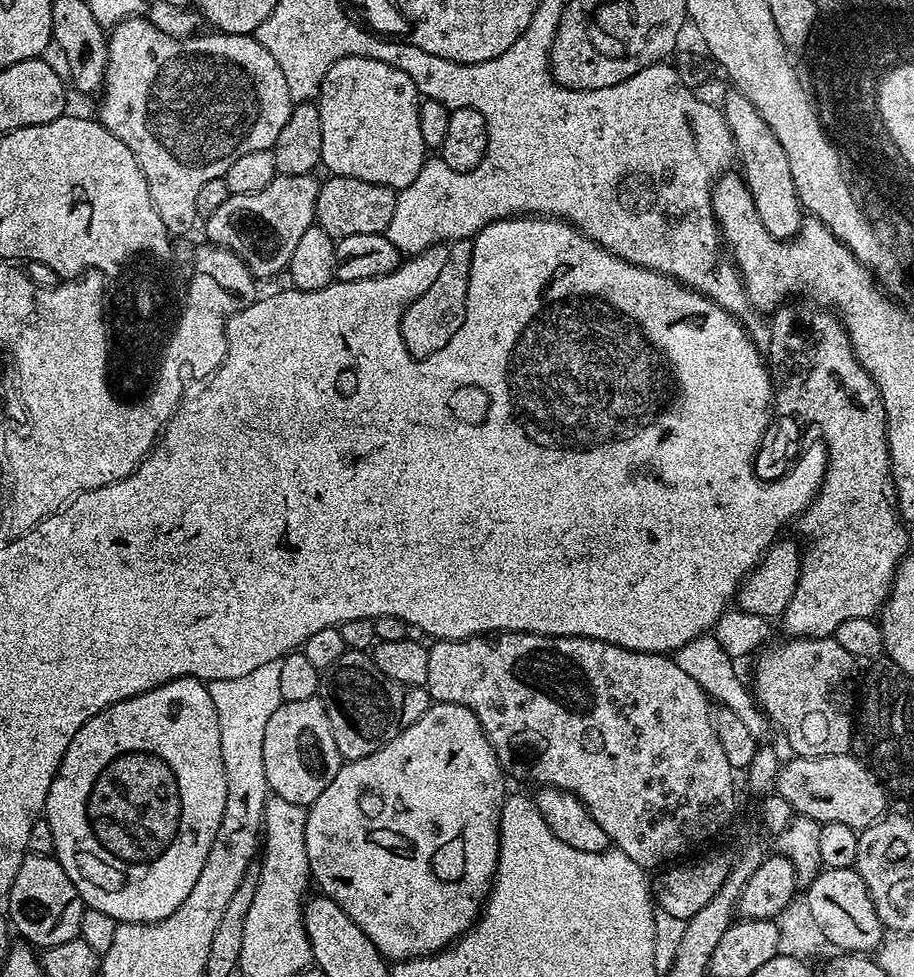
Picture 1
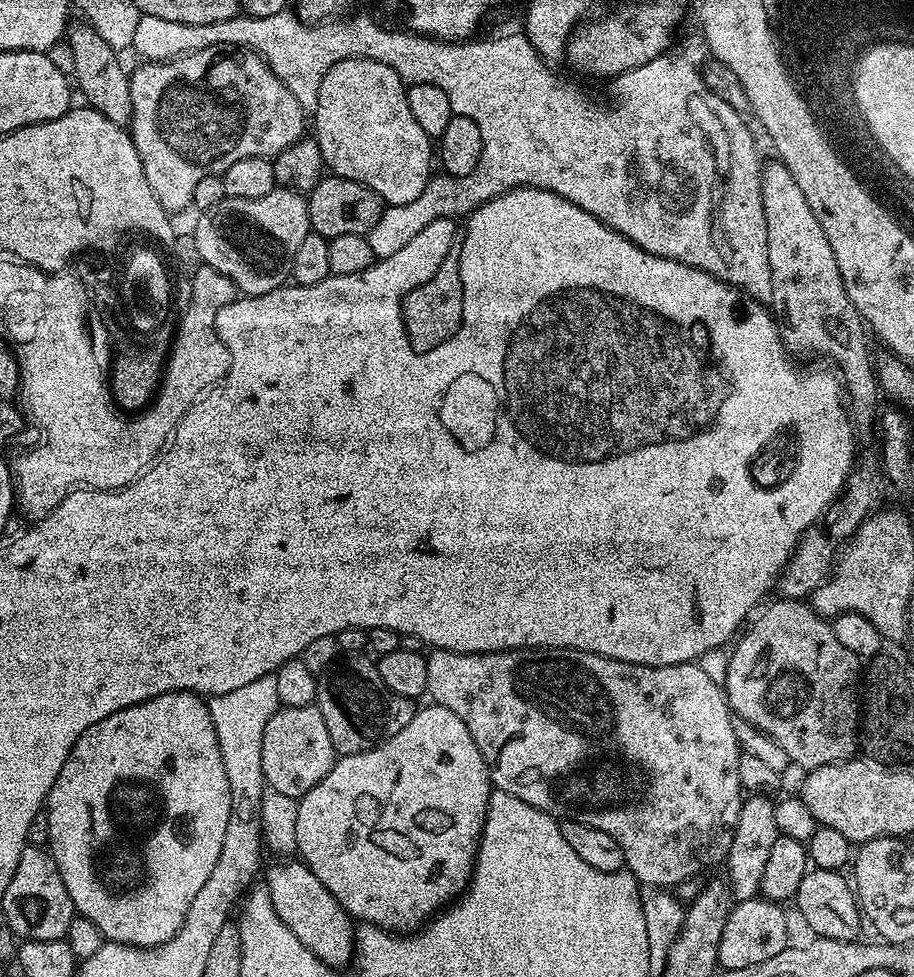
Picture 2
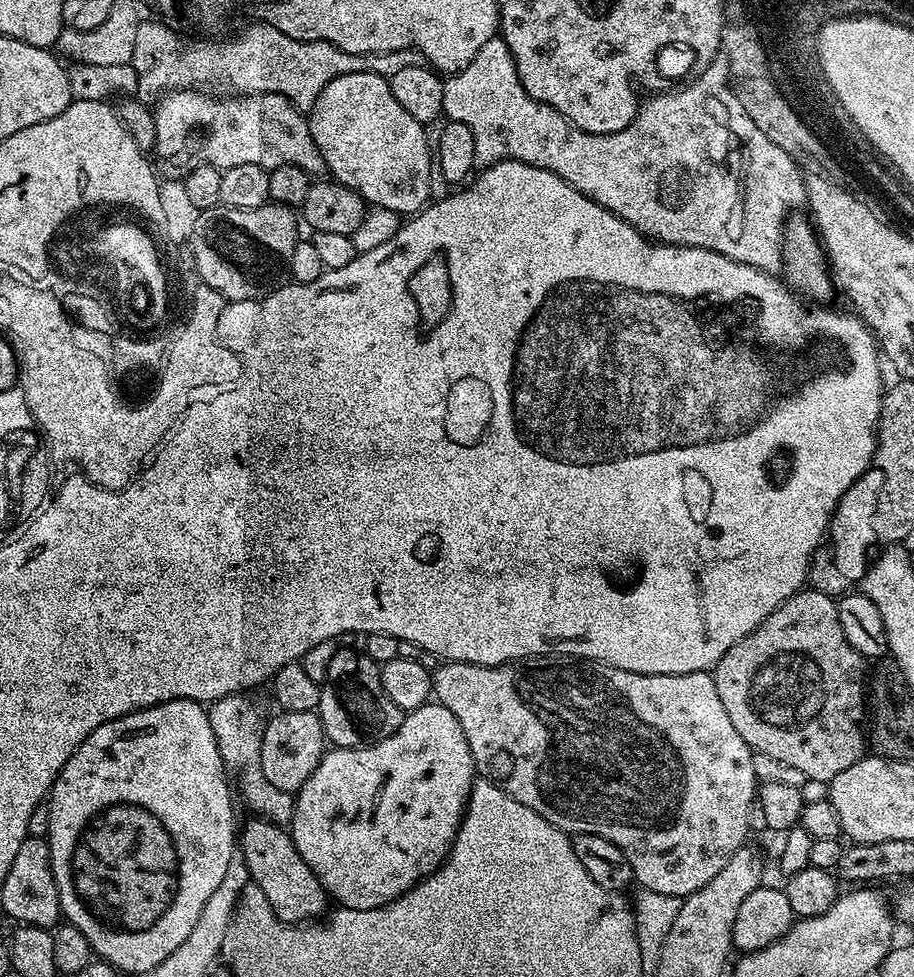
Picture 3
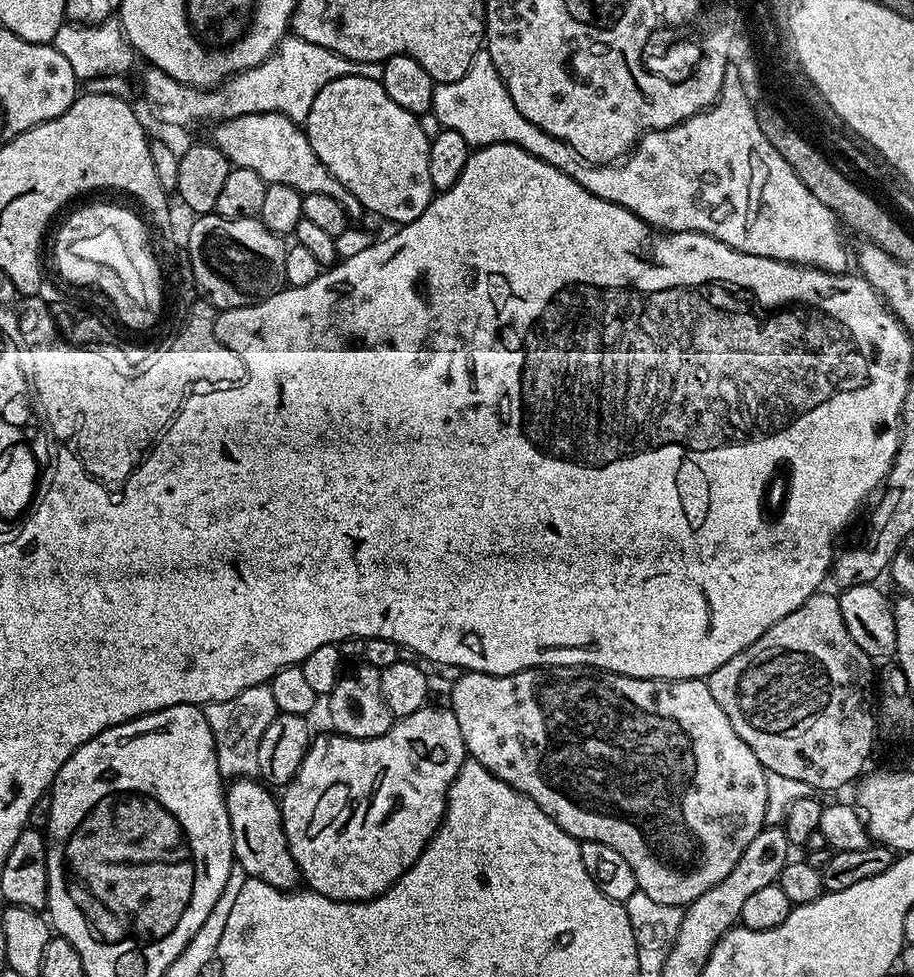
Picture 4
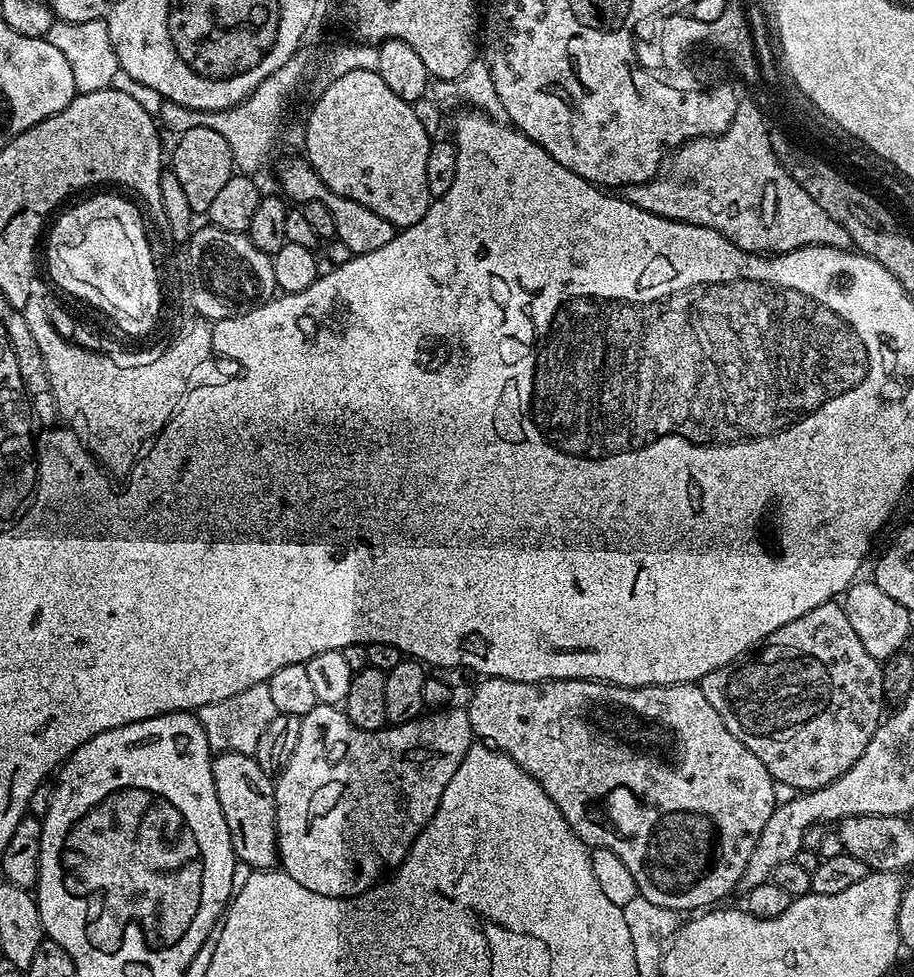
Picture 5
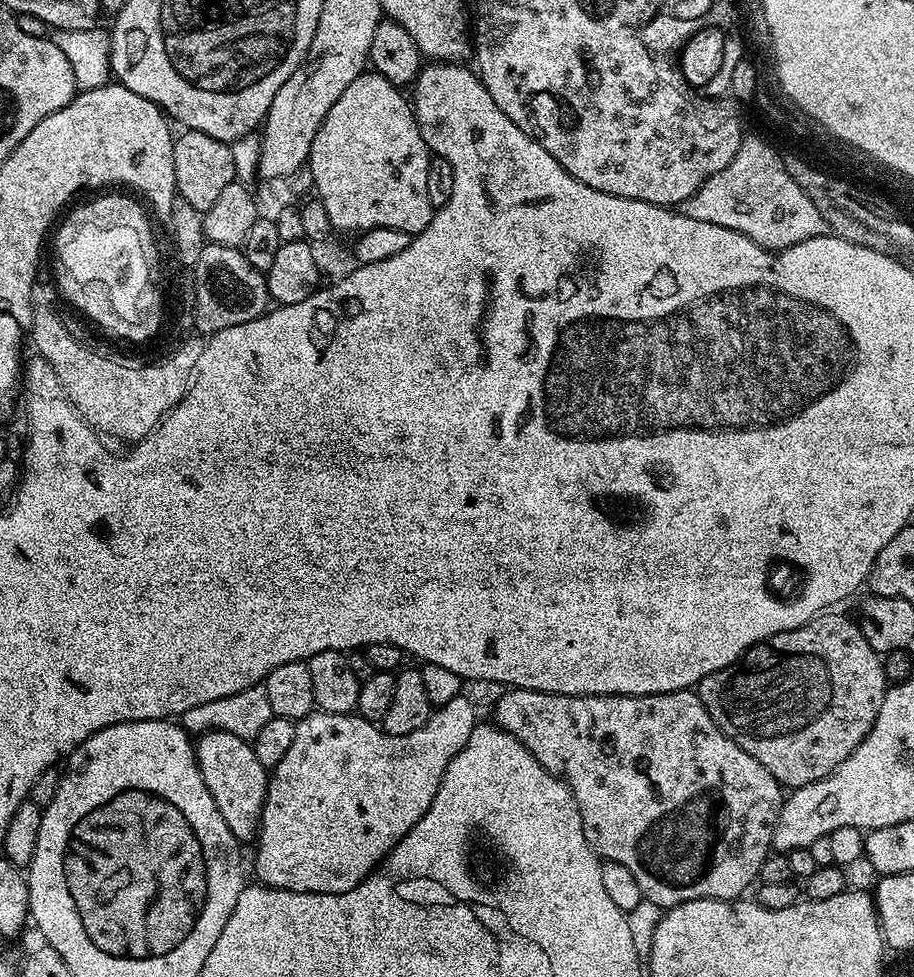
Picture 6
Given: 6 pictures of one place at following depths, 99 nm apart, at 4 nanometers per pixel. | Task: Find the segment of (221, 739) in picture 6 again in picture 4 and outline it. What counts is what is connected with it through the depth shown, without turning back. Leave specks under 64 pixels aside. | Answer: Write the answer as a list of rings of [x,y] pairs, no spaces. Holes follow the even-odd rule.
[[[236,778],[227,785],[224,801],[230,814],[232,854],[235,863],[242,866],[245,877],[253,876],[262,882],[270,882],[270,886],[275,888],[292,890],[301,883],[302,877],[286,842],[277,797],[272,797],[267,790],[256,778]]]

